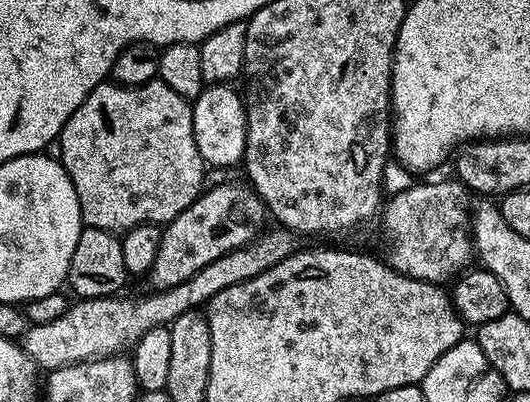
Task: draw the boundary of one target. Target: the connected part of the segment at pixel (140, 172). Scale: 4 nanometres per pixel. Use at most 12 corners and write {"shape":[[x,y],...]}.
{"shape":[[101,83],[56,147],[85,226],[165,225],[204,190],[191,100]]}

